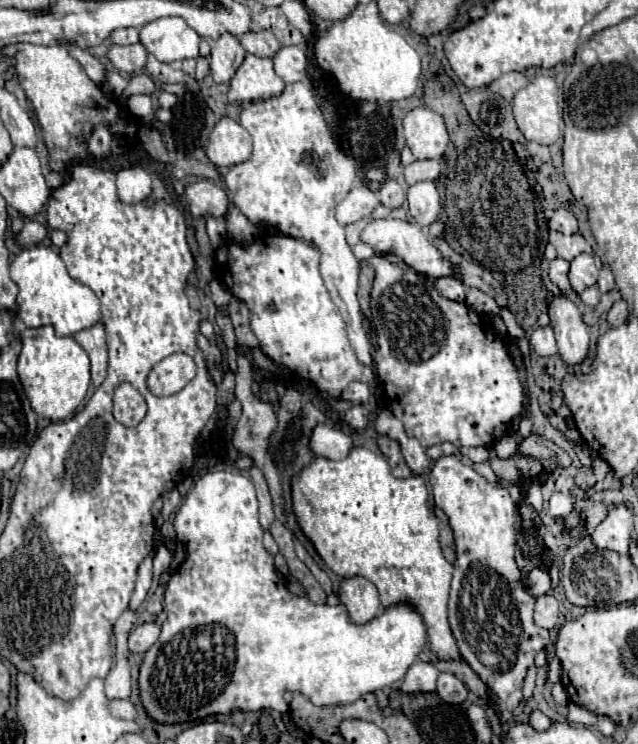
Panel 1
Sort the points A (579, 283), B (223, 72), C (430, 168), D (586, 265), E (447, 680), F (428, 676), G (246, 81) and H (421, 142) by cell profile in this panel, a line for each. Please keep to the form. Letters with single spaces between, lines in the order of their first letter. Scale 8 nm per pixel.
A D
B
C
E
F
G
H

